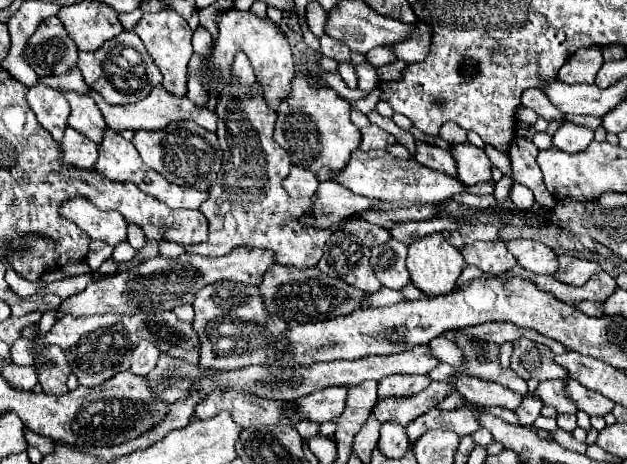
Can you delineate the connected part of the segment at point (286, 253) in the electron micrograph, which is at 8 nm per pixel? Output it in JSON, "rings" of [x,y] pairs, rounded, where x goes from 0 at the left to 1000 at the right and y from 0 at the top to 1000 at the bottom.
{"rings":[[[380,110],[373,123],[373,136],[367,144],[370,179],[348,205],[348,304],[351,317],[357,321],[357,343],[354,343],[354,369],[348,373],[344,394],[332,407],[332,433],[322,438],[319,459],[332,472],[335,498],[332,498],[332,519],[300,528],[300,545],[316,545],[325,554],[351,554],[360,550],[370,532],[389,528],[389,532],[411,532],[411,537],[434,537],[440,545],[440,567],[447,571],[469,571],[469,575],[504,575],[504,567],[514,554],[514,532],[520,515],[530,506],[526,494],[507,494],[507,489],[485,489],[475,481],[475,468],[488,455],[494,442],[491,429],[475,429],[466,433],[459,416],[450,403],[453,381],[463,369],[463,338],[459,330],[437,304],[437,265],[440,265],[440,244],[437,235],[424,222],[418,196],[399,200],[399,192],[408,188],[411,166],[405,162],[405,149],[399,140],[399,127],[389,119],[389,110]]]}

